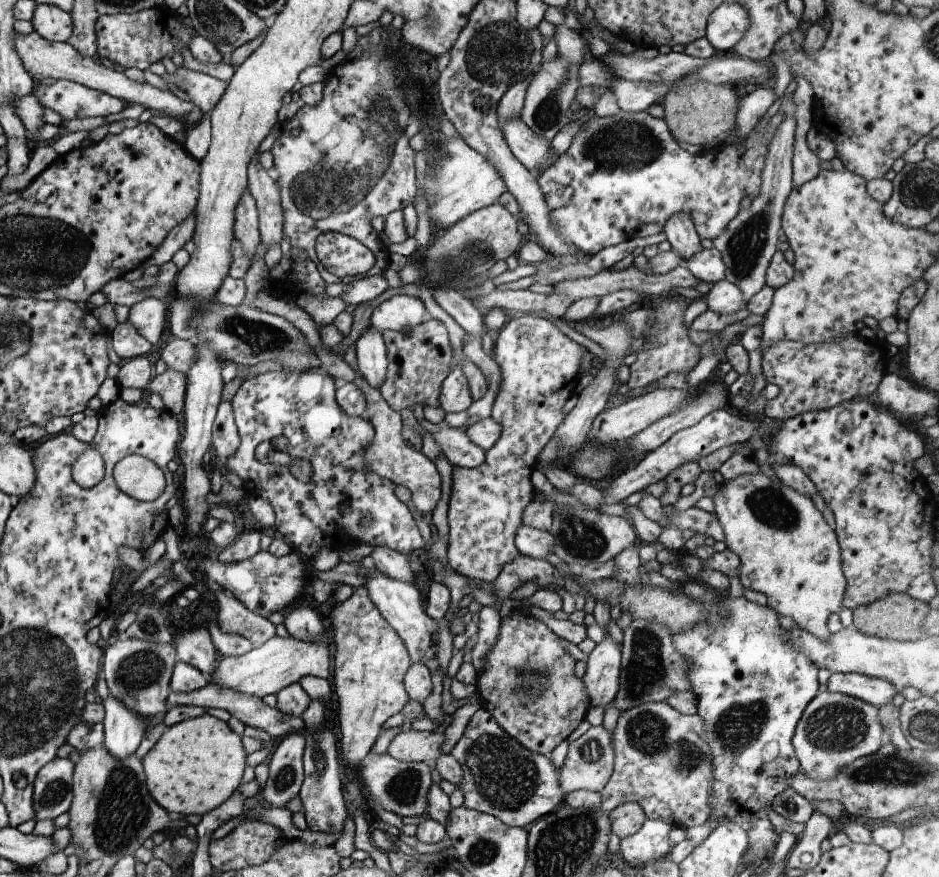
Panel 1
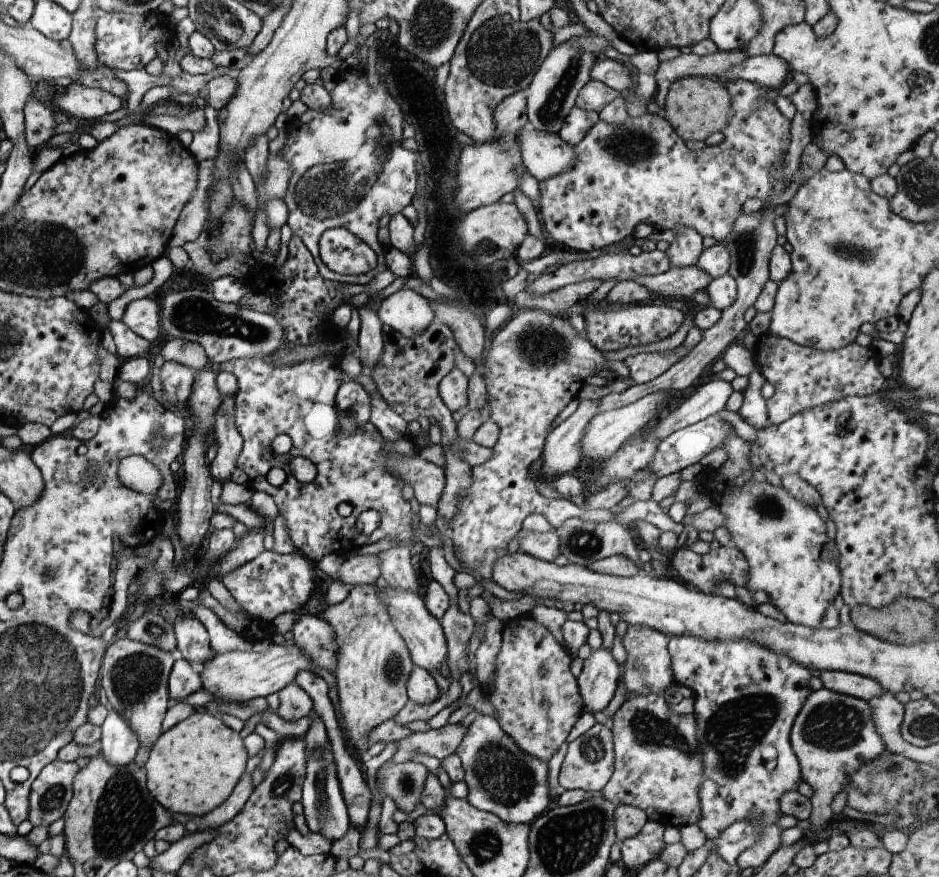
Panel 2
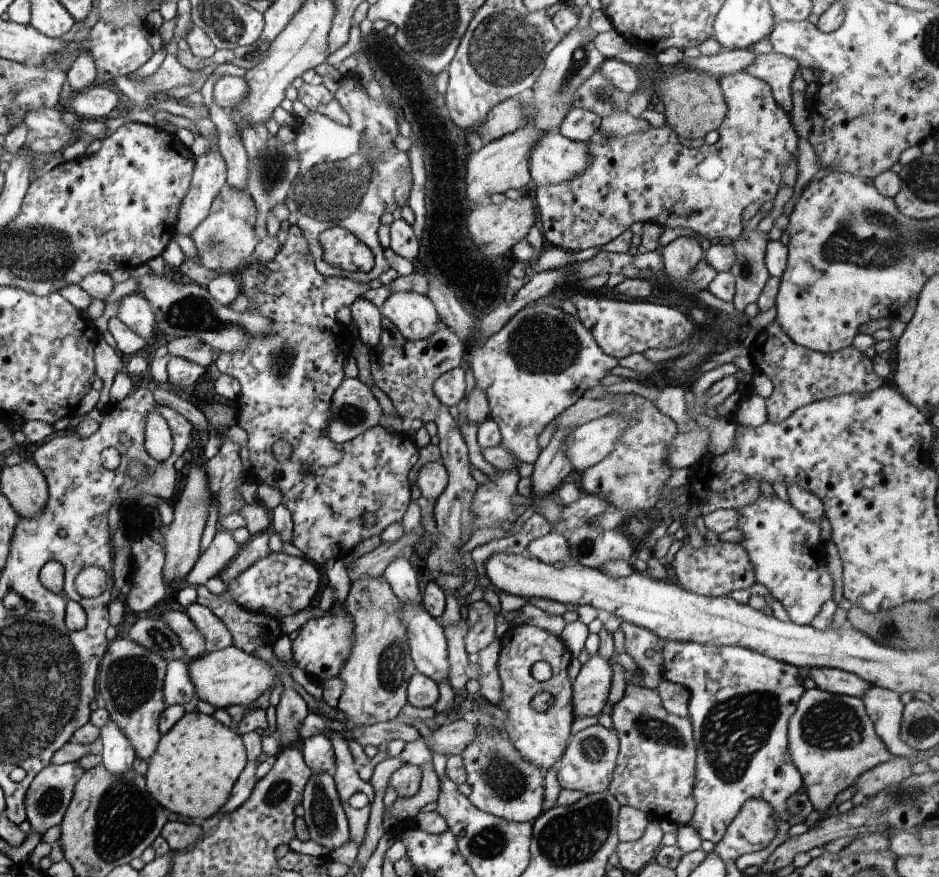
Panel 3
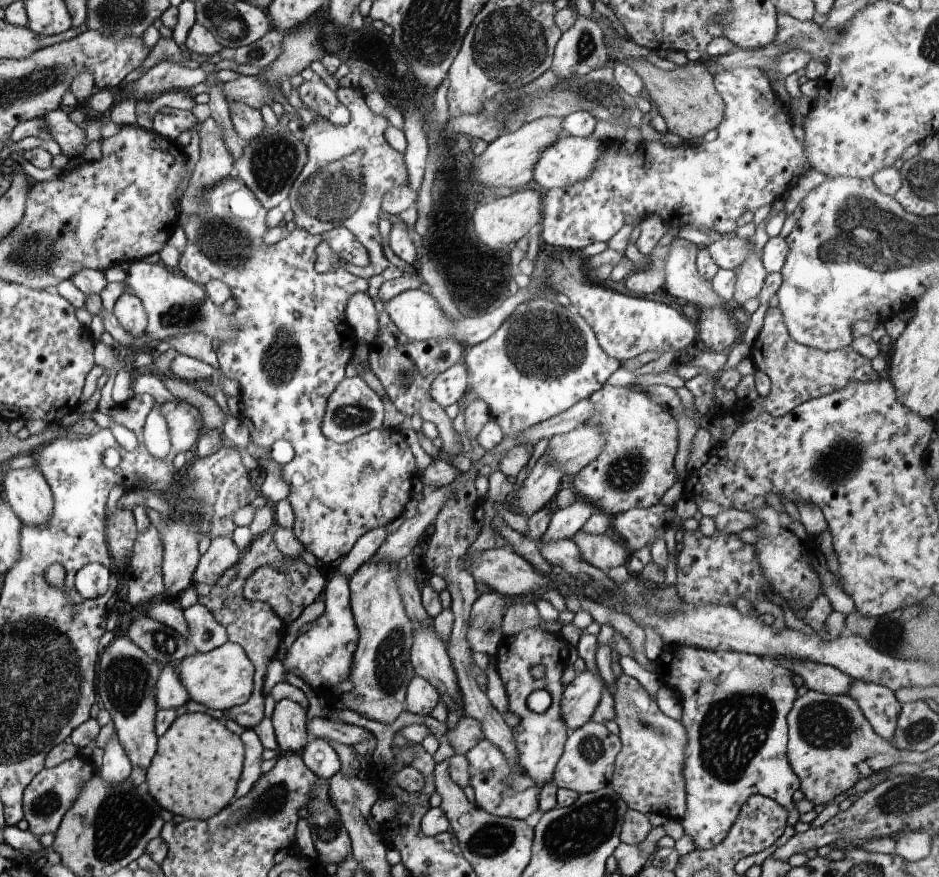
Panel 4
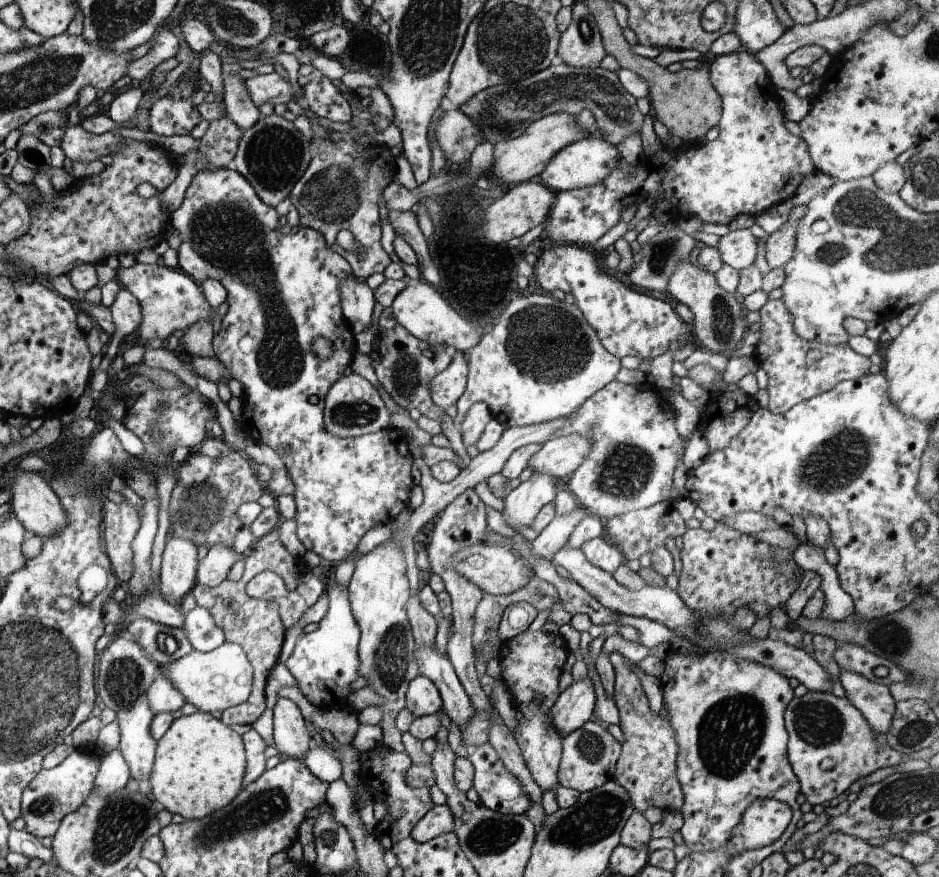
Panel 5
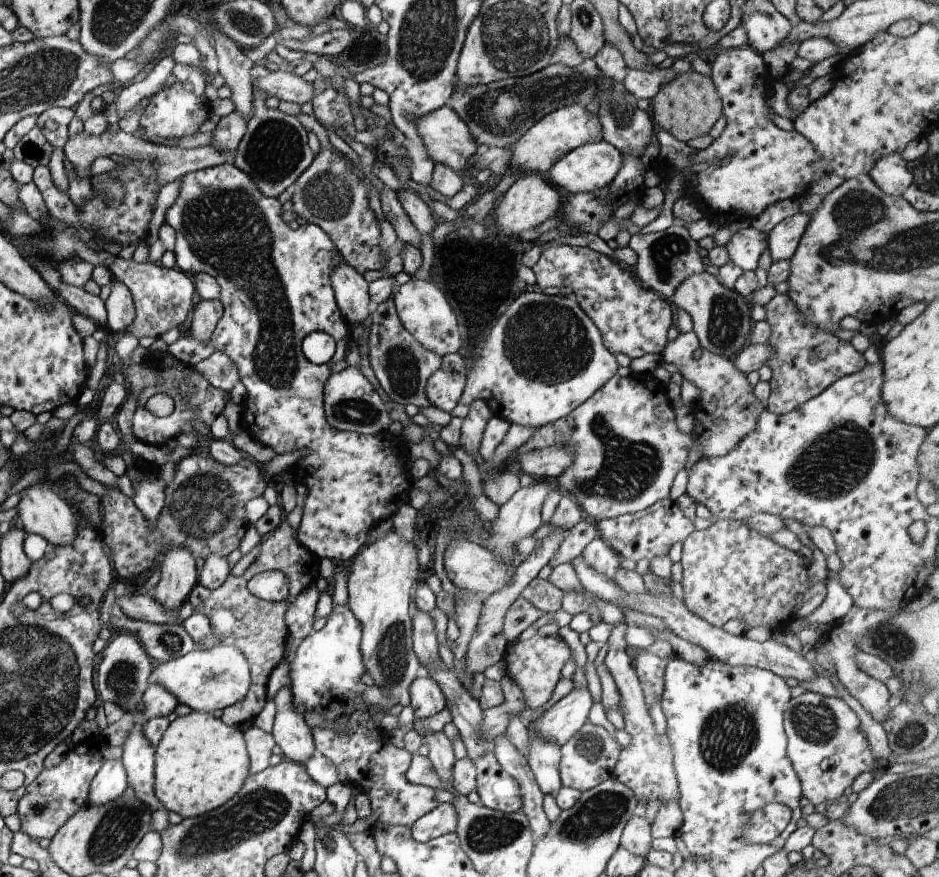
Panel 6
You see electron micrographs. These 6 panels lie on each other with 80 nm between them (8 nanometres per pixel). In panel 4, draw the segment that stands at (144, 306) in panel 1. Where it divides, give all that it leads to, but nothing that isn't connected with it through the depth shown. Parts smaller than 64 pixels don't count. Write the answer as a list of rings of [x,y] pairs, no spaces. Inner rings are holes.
[[[129,291],[122,293],[115,303],[113,313],[129,335],[140,337],[145,334],[148,313],[136,295]]]

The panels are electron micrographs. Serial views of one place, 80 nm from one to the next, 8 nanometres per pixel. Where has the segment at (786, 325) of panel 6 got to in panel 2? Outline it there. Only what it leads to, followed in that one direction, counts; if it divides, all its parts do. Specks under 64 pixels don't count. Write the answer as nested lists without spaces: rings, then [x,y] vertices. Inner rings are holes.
[[[767,332],[756,342],[754,356],[764,378],[776,389],[774,396],[766,402],[771,425],[781,424],[798,412],[838,402],[840,398],[881,393],[886,382],[878,368],[879,353],[874,347],[860,346],[858,342],[850,342],[838,350],[820,350]]]

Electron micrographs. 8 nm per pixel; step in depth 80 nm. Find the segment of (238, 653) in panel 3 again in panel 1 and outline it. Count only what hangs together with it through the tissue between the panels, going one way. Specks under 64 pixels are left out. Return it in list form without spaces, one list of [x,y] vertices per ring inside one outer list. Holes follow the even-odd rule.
[[[331,628],[318,640],[298,640],[294,636],[264,640],[263,646],[254,648],[242,656],[224,656],[214,674],[209,678],[224,688],[236,690],[264,699],[267,695],[276,695],[282,688],[293,683],[299,683],[304,676],[316,676],[327,679],[330,676]]]

